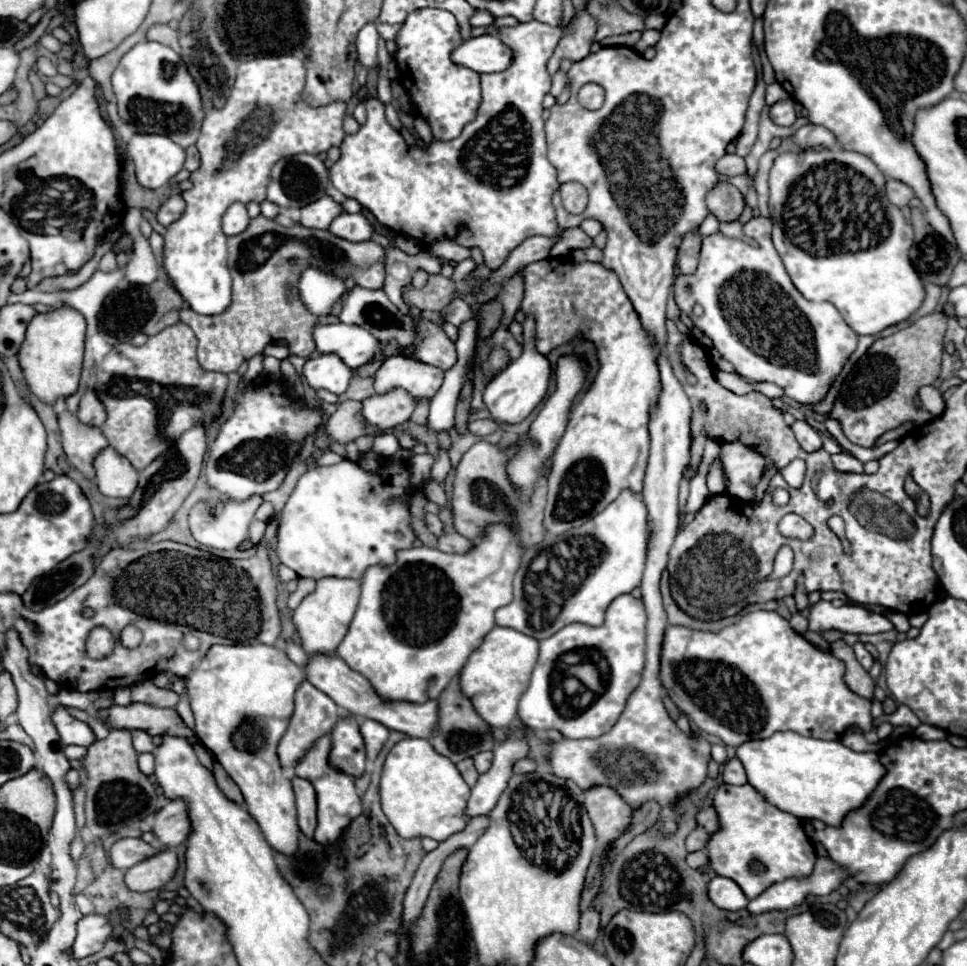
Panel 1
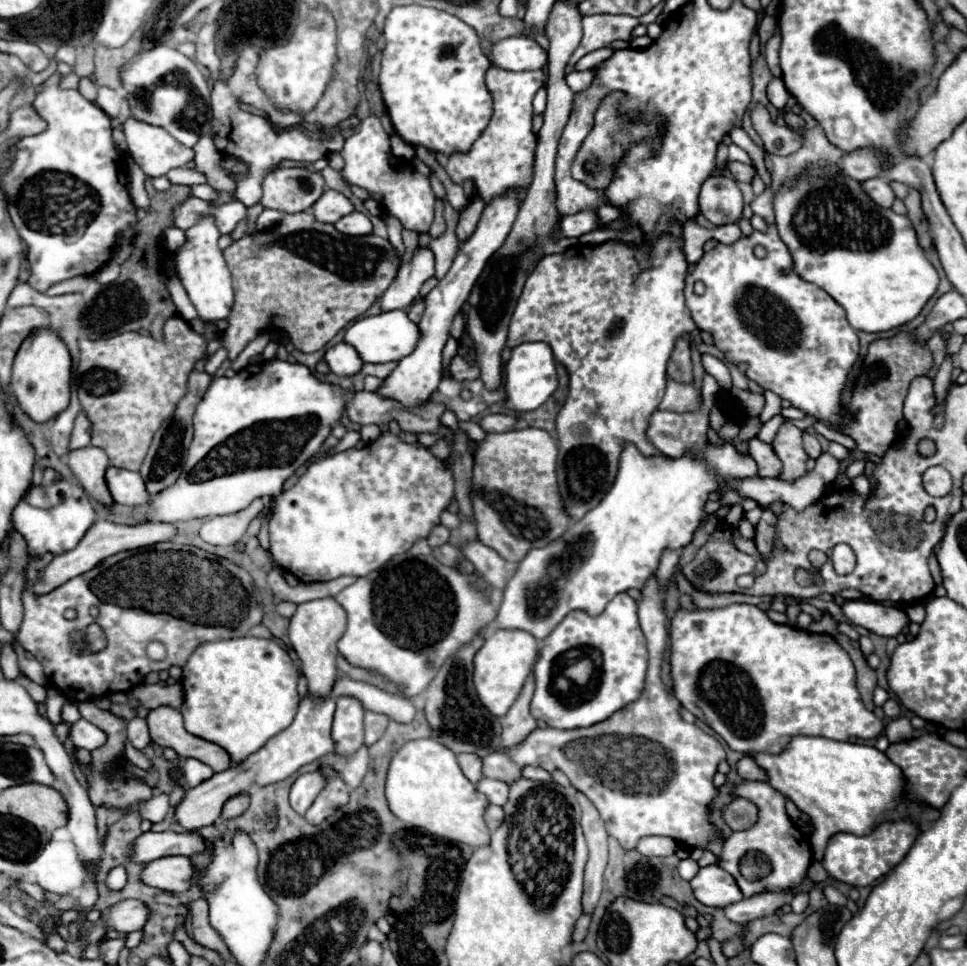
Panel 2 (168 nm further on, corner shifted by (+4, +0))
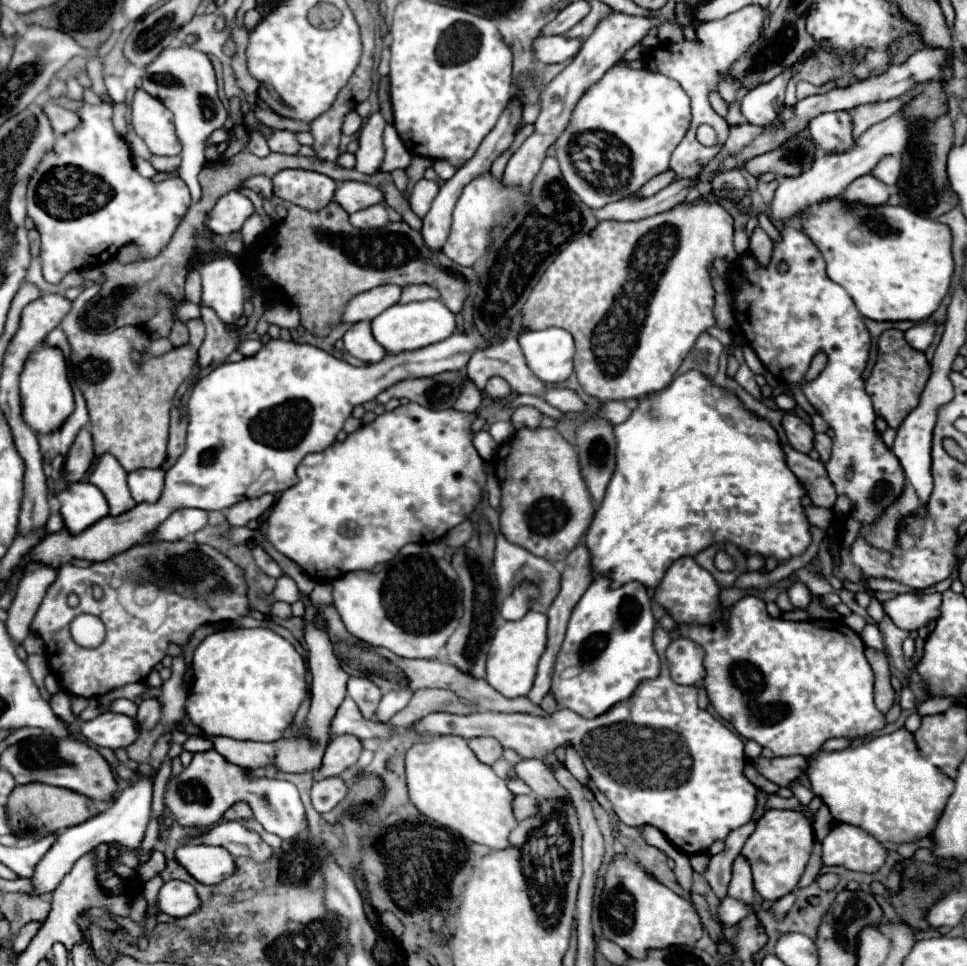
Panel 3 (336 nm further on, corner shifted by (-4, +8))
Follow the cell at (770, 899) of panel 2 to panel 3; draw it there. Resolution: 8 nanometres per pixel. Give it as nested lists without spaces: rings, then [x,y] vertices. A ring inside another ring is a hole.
[[[724,897],[718,905],[718,911],[716,911],[720,925],[736,925],[742,917],[746,917],[746,913],[748,911],[746,911],[744,903],[730,899],[730,897]]]

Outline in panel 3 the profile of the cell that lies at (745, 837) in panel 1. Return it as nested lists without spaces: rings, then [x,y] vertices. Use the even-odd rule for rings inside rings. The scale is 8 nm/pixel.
[[[766,811],[756,825],[756,831],[748,837],[742,855],[748,857],[754,875],[756,891],[768,899],[778,901],[780,897],[792,893],[804,873],[804,867],[810,859],[810,851],[814,845],[812,823],[804,819],[804,815],[796,811]]]

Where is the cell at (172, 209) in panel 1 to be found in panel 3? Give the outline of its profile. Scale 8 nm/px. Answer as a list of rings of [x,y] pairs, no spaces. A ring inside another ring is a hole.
[[[230,191],[228,195],[220,197],[216,207],[208,213],[208,227],[218,235],[230,235],[234,231],[240,231],[252,213],[252,201],[240,191]]]

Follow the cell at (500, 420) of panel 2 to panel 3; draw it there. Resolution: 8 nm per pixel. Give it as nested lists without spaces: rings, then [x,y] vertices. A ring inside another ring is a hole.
[[[518,407],[516,413],[512,415],[512,425],[516,429],[528,427],[528,429],[538,429],[542,421],[542,413],[536,407]]]

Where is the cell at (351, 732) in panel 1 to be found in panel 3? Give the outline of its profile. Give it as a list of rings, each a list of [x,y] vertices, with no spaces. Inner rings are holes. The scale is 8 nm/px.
[[[350,677],[348,681],[348,695],[358,703],[360,711],[364,713],[364,717],[372,719],[374,711],[382,699],[382,691],[380,687],[366,679],[366,677]]]

